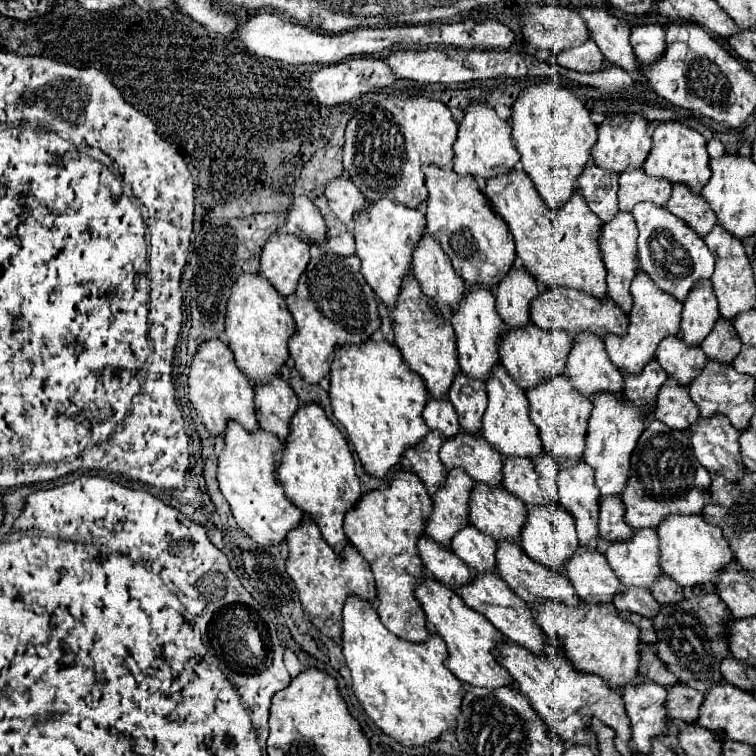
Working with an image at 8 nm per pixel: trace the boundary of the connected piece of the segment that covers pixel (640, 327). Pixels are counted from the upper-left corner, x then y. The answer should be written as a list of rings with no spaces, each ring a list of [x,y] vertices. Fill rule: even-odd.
[[[636,274],[632,286],[630,286],[632,298],[634,298],[634,308],[630,314],[630,326],[628,326],[628,334],[624,338],[608,338],[608,342],[604,342],[606,352],[612,360],[612,364],[626,372],[626,374],[634,374],[638,376],[644,366],[656,356],[656,348],[658,344],[668,338],[668,336],[676,336],[680,332],[680,312],[682,312],[682,304],[676,302],[674,298],[668,298],[668,294],[662,294],[662,290],[656,290],[656,286],[652,286],[652,280],[648,278],[648,274]]]

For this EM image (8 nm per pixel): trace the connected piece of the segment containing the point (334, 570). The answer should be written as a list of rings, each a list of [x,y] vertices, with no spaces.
[[[304,518],[304,522],[288,534],[286,546],[290,550],[286,572],[296,584],[298,598],[302,602],[302,608],[308,620],[324,636],[332,640],[340,640],[342,638],[342,606],[346,598],[356,596],[368,602],[376,600],[376,582],[368,562],[364,562],[364,558],[356,552],[356,548],[352,548],[352,544],[348,544],[342,554],[336,554],[326,544],[326,540],[320,534],[320,528],[312,524],[310,518]]]

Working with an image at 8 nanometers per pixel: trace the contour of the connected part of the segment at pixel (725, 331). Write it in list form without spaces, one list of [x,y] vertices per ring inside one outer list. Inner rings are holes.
[[[718,318],[712,334],[708,334],[708,338],[702,342],[700,348],[704,350],[708,360],[712,358],[722,364],[732,364],[742,348],[742,342],[740,342],[732,322]]]

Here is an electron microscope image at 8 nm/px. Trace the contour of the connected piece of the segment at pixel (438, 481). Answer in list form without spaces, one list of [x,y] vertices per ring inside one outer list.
[[[430,432],[420,446],[406,452],[406,458],[410,460],[410,470],[424,482],[426,488],[442,488],[448,476],[448,470],[444,470],[444,464],[438,458],[442,446],[440,434]]]

